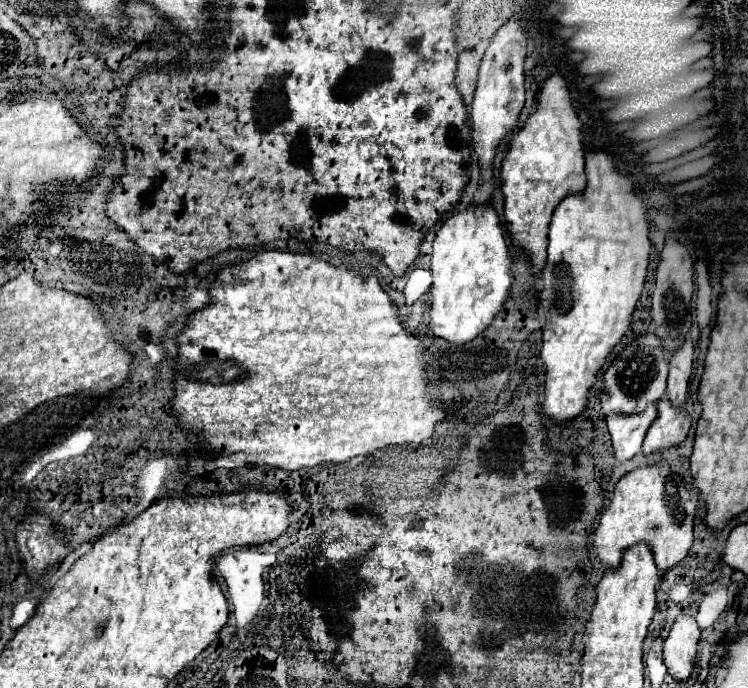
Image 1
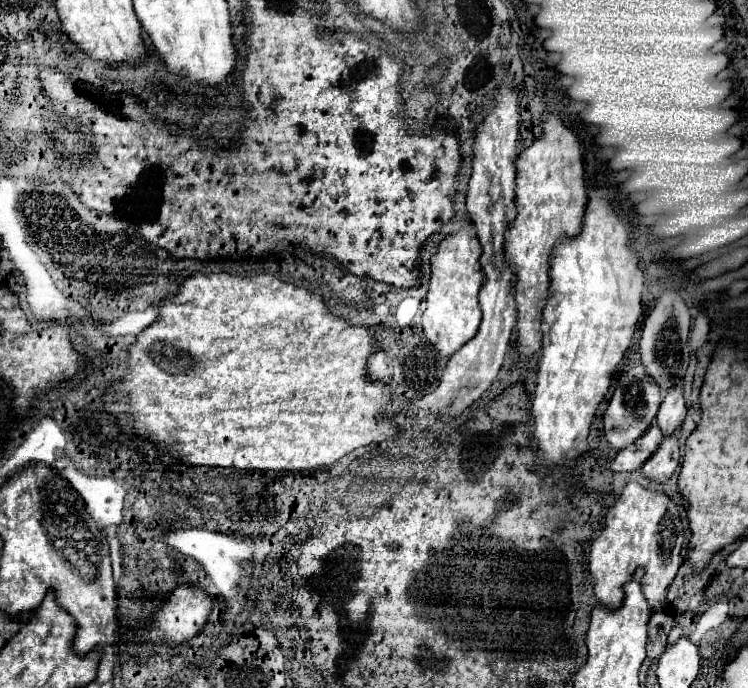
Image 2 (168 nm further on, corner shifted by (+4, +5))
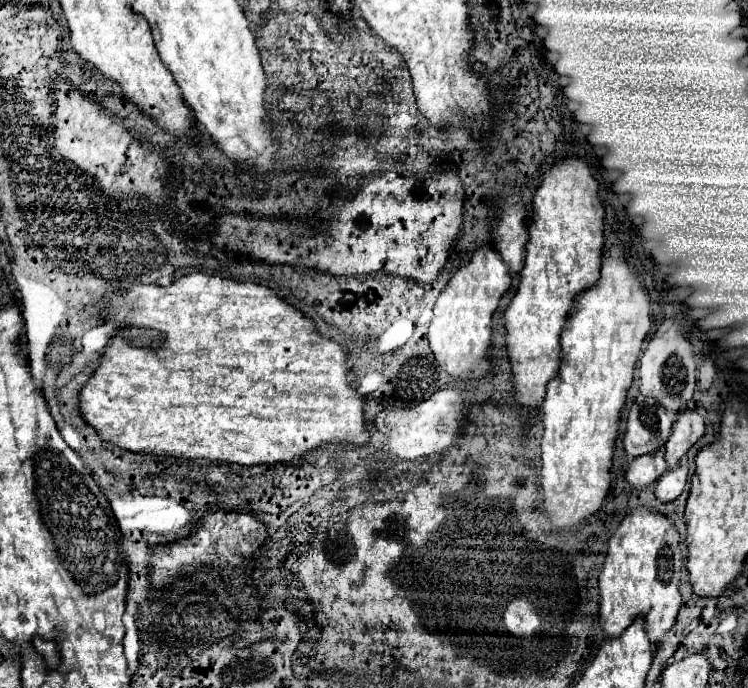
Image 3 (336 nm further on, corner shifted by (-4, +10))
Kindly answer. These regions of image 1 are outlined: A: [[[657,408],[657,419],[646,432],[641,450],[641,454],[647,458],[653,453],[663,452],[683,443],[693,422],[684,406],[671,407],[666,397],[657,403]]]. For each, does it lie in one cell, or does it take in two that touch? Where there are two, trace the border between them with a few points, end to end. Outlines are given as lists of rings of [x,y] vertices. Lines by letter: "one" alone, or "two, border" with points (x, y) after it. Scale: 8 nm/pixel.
A: one

